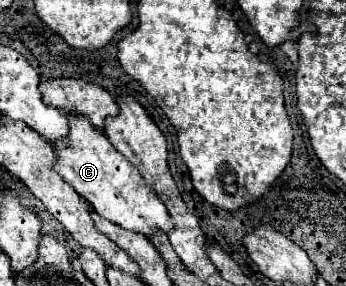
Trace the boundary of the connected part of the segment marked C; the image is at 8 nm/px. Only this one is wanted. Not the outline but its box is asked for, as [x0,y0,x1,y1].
[52,116,174,238]

